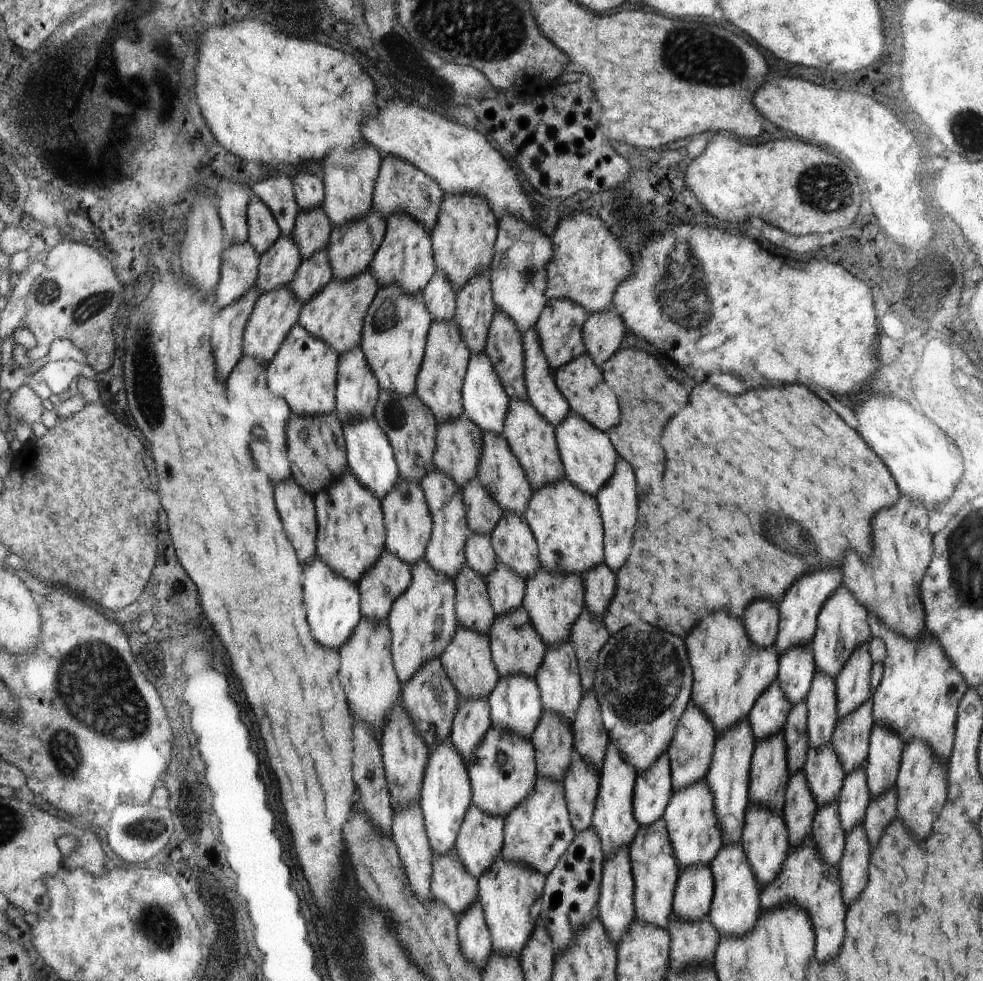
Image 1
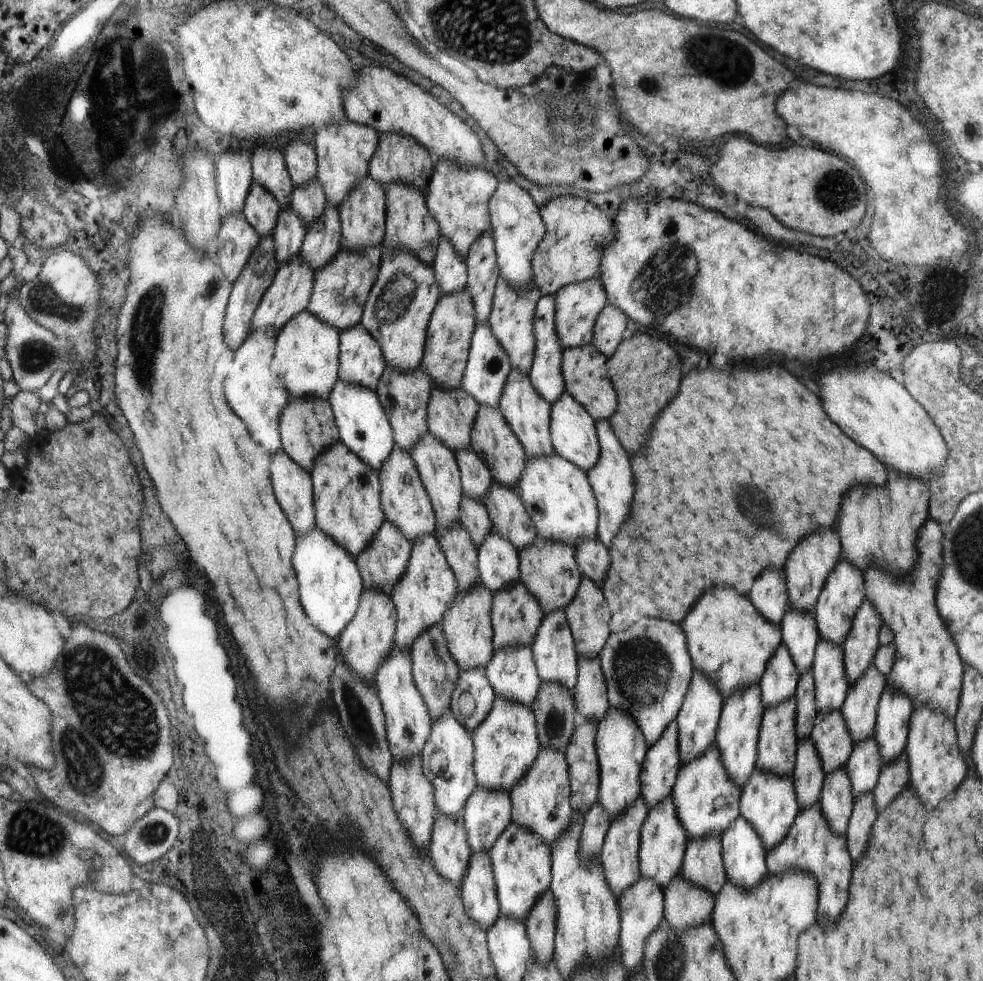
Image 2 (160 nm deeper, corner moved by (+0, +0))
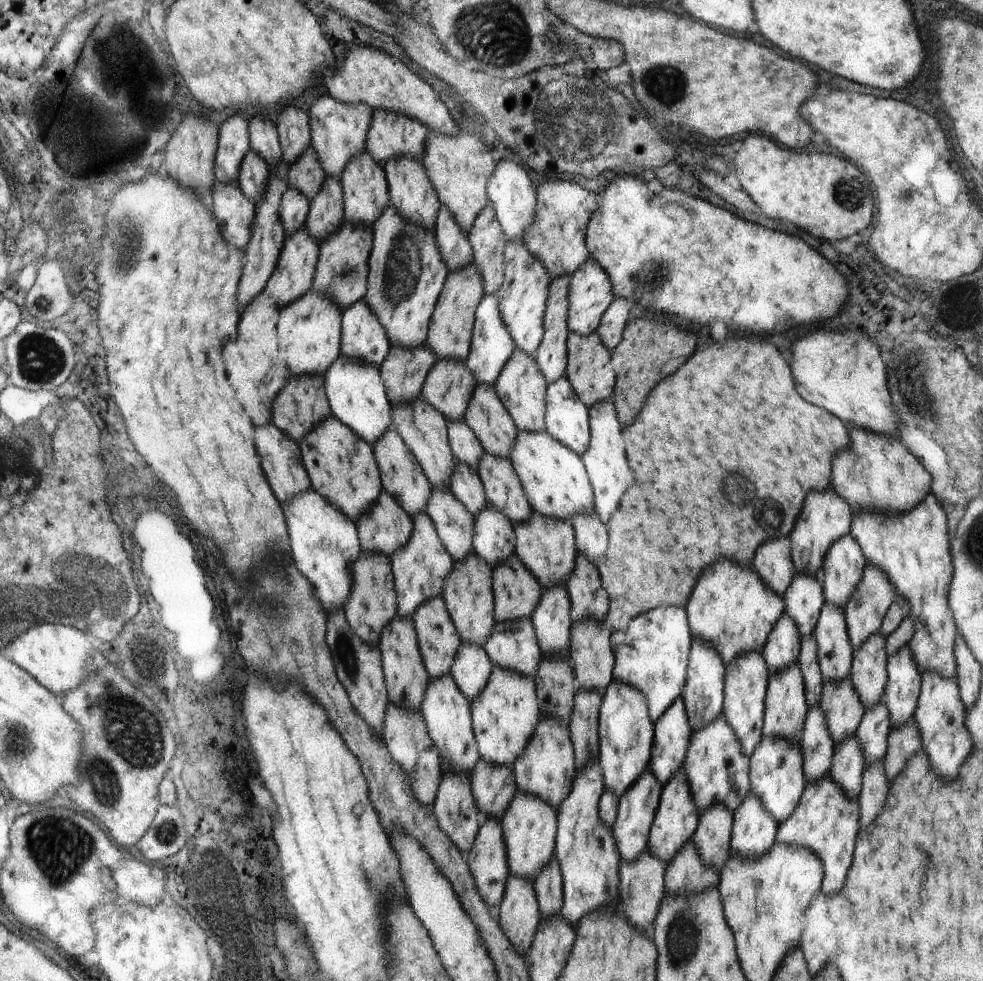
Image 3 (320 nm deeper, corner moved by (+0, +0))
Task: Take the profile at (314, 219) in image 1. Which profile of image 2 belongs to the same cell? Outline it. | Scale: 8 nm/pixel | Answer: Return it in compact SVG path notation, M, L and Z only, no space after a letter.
M312 179L305 185L295 186L291 194L291 208L299 214L306 228L323 213L327 203L321 182Z

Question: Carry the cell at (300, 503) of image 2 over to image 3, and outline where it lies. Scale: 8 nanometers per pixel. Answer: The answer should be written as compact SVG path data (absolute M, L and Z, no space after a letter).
M273 422L260 426L260 432L256 432L256 440L260 440L264 472L268 472L268 480L272 480L272 488L276 488L276 496L280 496L280 502L286 502L288 498L295 498L307 491L311 479L297 442Z

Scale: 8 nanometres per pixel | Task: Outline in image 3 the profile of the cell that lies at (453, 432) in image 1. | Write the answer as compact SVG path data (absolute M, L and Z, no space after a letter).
M438 359L426 375L422 394L424 399L451 422L463 419L476 383L466 362Z

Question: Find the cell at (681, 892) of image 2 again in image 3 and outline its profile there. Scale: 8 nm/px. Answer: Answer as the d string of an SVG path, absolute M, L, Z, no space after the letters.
M690 840L667 862L665 890L666 893L689 895L718 885L720 877L720 869L706 864L701 859L697 846Z

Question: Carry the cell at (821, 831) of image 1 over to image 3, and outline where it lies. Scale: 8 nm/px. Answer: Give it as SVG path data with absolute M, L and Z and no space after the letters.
M855 734L834 743L834 754L829 770L834 779L851 797L861 791L862 773L867 767L861 744Z

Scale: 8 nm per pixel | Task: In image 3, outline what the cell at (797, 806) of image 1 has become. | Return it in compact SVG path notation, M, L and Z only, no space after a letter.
M819 704L814 705L808 712L801 742L806 784L816 782L820 777L829 774L834 743L827 716Z

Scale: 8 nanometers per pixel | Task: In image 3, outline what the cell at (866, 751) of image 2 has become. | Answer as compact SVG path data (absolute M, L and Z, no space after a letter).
M883 700L865 708L855 736L861 744L868 765L876 761L882 761L885 757L891 727L890 711Z

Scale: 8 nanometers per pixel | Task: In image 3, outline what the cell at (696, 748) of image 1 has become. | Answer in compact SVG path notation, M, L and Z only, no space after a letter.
M696 637L696 648L692 648L692 664L687 664L688 692L682 692L692 734L714 722L722 712L722 702L726 698L724 676L727 674L724 674L720 653L709 642Z

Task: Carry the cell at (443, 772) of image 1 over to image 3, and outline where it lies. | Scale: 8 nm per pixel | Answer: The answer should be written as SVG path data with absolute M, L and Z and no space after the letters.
M451 674L444 675L442 679L432 679L430 676L419 710L441 756L442 768L454 767L455 771L470 774L481 758L472 730L471 702L457 688Z

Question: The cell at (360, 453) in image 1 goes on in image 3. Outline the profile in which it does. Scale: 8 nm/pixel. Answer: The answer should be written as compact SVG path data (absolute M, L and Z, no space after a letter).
M340 354L330 366L330 370L325 372L324 377L327 399L330 401L335 417L372 446L378 443L393 424L392 406L385 391L380 367L360 359L349 359Z

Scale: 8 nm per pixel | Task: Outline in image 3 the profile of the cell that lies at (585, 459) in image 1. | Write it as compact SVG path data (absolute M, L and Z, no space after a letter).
M566 375L547 387L546 399L548 434L581 456L590 446L590 409L579 399Z

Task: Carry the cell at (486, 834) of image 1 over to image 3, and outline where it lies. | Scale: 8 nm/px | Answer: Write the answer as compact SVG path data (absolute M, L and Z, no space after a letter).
M480 759L471 770L470 777L482 818L494 817L500 821L518 790L513 765L493 765Z

